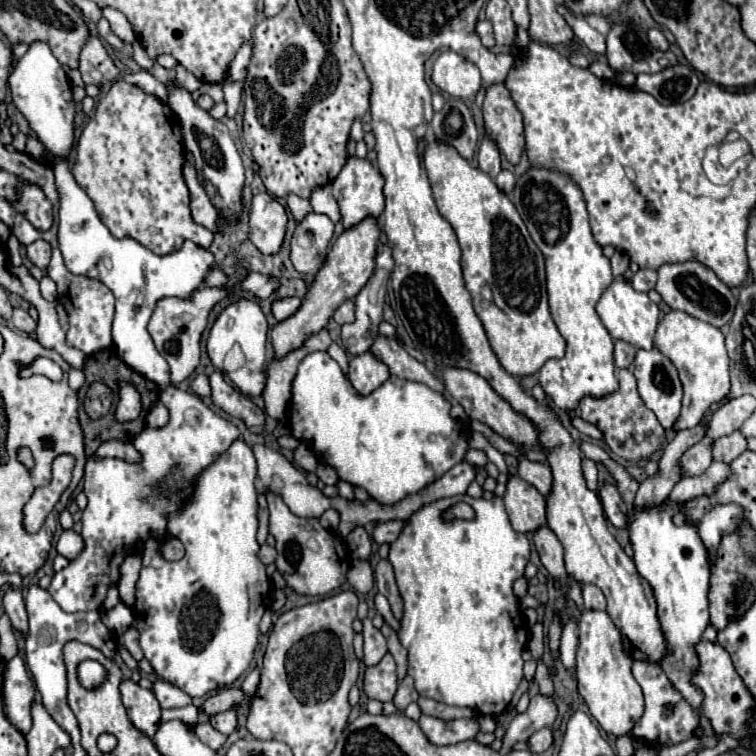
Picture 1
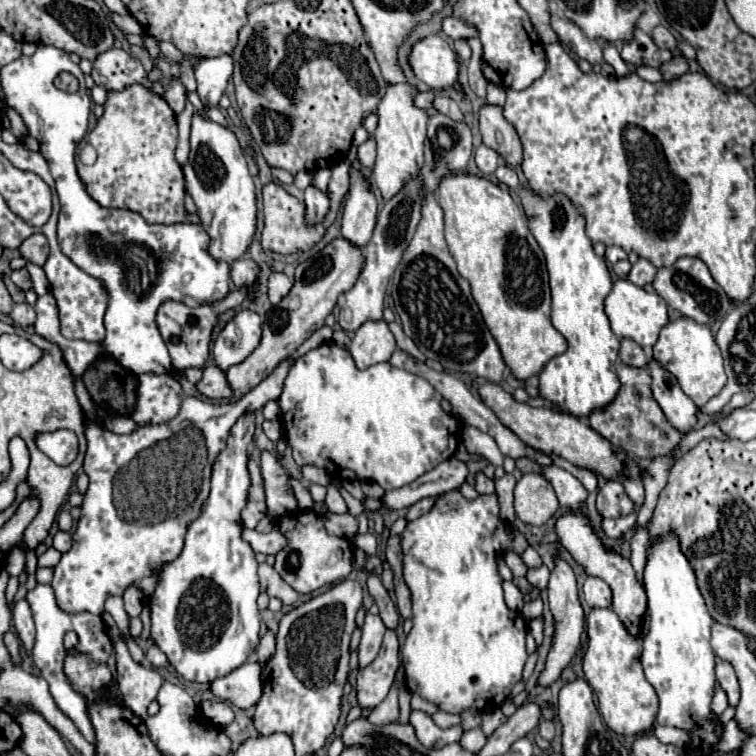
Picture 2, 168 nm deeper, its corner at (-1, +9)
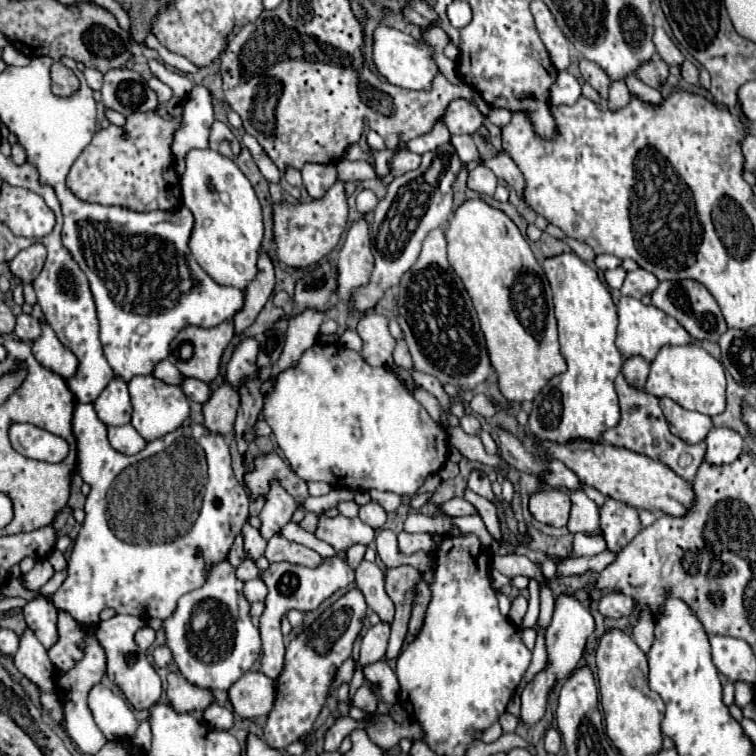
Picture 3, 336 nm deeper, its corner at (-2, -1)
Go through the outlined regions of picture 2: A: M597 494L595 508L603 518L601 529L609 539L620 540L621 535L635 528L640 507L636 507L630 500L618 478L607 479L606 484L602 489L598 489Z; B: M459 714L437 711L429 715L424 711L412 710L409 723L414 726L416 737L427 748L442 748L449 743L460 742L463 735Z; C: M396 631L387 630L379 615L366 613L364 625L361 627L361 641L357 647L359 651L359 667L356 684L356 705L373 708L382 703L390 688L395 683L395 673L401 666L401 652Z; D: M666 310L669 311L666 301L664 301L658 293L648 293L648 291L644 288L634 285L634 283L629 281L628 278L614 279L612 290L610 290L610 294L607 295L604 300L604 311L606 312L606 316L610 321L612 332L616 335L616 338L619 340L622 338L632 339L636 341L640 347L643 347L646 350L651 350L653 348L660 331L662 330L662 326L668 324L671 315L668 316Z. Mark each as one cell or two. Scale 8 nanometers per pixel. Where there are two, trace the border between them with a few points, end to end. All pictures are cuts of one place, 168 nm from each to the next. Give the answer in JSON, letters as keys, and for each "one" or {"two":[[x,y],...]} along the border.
{"A":{"two":[[636,507],[619,517],[603,518]]},"B":{"two":[[431,716],[442,728],[454,724],[460,726]]},"C":{"two":[[387,630],[382,637],[377,654],[360,668]]},"D":"one"}

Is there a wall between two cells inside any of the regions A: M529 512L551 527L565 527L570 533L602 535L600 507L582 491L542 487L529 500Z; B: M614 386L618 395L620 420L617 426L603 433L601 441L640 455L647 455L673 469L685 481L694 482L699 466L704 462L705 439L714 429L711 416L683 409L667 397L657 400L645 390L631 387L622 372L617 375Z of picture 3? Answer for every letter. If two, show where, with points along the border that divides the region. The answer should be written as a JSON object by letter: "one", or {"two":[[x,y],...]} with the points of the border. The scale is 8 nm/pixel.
{"A":{"two":[[570,492],[571,505],[566,525]]},"B":{"two":[[659,400],[658,403],[664,419],[668,428],[674,434],[689,443],[703,442]]}}

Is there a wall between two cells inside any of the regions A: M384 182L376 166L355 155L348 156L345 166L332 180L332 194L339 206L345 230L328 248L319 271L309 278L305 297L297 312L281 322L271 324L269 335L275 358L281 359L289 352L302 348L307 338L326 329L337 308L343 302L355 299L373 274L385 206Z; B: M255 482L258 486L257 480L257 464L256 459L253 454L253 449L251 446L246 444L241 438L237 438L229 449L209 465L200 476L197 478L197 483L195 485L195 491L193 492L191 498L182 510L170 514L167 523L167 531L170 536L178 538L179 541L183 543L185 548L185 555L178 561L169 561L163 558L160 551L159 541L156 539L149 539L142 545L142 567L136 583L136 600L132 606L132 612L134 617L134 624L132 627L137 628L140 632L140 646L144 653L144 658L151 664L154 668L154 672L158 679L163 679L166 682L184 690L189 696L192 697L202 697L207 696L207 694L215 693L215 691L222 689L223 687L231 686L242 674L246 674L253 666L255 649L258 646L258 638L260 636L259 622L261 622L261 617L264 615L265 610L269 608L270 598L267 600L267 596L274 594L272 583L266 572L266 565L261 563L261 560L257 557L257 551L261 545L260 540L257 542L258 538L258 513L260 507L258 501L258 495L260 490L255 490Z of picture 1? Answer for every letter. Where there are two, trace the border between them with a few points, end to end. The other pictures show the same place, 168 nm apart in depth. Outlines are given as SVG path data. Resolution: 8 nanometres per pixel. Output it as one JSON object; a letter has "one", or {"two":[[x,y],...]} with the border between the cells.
{"A":{"two":[[380,220],[372,216],[365,217],[345,230]]},"B":"one"}

